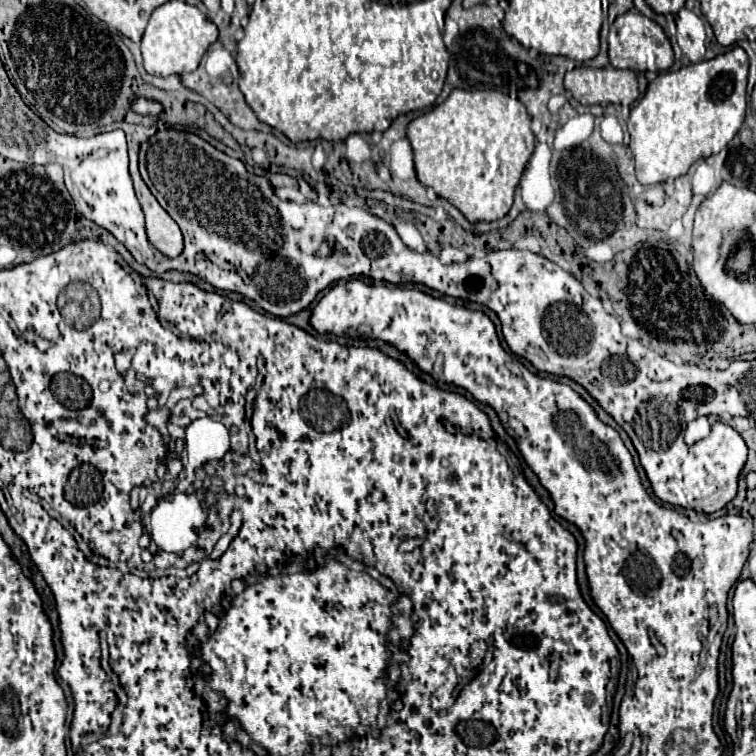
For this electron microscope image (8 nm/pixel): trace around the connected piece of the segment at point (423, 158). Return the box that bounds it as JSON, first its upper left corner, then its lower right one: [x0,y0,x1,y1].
[406,89,534,221]

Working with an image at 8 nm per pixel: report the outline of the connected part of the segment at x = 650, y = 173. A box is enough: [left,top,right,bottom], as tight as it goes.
[628,47,748,185]

